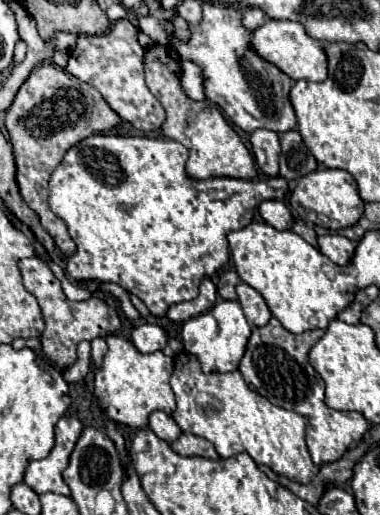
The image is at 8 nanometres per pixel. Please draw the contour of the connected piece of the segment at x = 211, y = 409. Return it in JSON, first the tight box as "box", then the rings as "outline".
{"box":[171,351,315,483],"outline":[[[181,351],[175,357],[171,389],[177,397],[173,419],[181,431],[211,441],[219,457],[225,459],[245,451],[255,463],[269,465],[275,473],[297,483],[311,483],[315,477],[315,463],[311,461],[305,445],[305,419],[301,419],[301,415],[295,411],[277,407],[259,393],[251,391],[239,371],[205,375],[197,357]]]}

